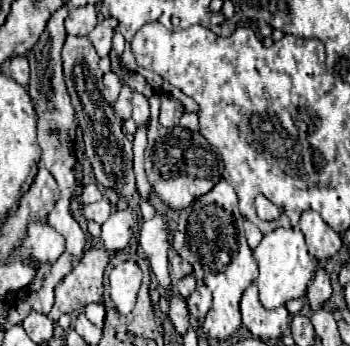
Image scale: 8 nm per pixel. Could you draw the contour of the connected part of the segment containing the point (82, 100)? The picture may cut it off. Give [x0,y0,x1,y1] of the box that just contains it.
[62,36,136,200]

